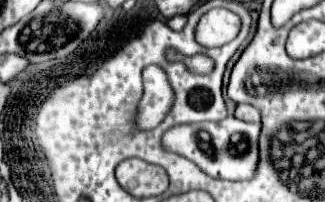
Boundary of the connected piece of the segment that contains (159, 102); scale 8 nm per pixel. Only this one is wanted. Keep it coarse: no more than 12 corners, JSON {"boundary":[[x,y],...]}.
{"boundary":[[160,65],[144,69],[138,127],[158,127],[174,105]]}

